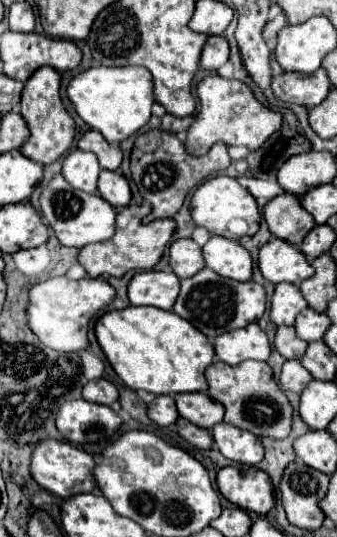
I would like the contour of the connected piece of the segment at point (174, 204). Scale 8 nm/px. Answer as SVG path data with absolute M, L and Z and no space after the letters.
M149 131L137 137L135 149L131 153L131 177L145 201L151 203L151 219L161 217L173 217L187 195L191 187L197 187L205 177L209 177L215 171L227 169L231 163L227 155L227 147L223 143L215 143L205 157L193 157L183 149L183 143L173 135L165 131Z

